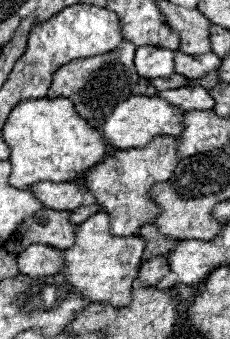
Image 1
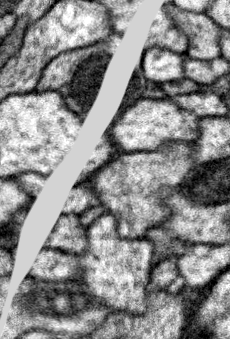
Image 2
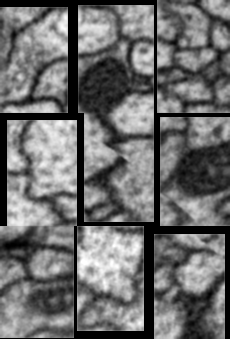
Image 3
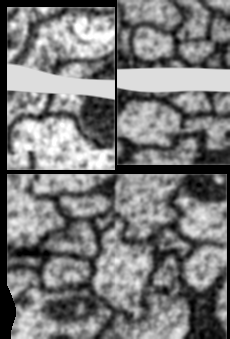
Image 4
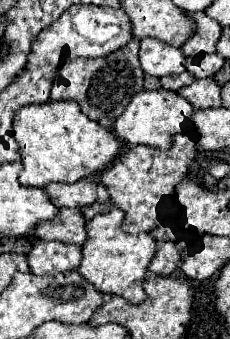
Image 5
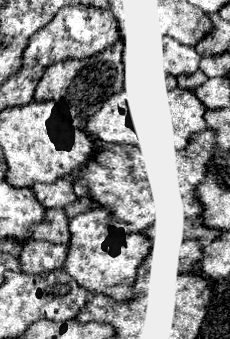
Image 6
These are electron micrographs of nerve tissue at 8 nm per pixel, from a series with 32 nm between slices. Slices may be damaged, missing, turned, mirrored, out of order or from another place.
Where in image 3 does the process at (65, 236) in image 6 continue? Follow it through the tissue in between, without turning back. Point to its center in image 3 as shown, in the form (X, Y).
(64, 232)

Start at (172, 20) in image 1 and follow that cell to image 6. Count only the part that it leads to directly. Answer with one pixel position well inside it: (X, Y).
(217, 43)

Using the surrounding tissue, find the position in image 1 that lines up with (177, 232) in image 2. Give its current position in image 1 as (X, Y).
(169, 228)

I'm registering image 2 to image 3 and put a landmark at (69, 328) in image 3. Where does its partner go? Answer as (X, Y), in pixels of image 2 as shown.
(82, 333)

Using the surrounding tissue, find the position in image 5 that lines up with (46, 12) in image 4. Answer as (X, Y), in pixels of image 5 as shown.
(47, 17)

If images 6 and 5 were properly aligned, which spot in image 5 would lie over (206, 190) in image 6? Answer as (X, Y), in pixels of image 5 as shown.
(189, 190)

